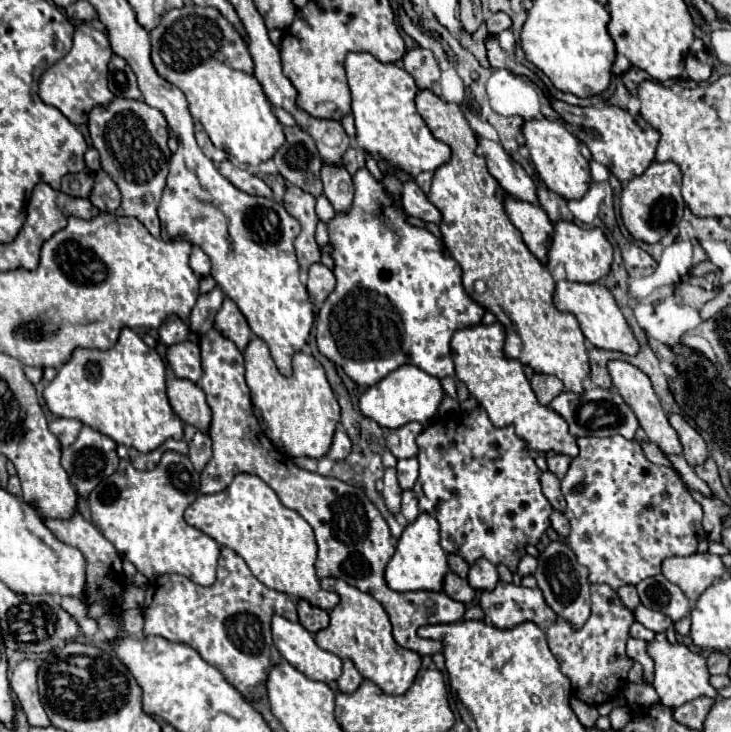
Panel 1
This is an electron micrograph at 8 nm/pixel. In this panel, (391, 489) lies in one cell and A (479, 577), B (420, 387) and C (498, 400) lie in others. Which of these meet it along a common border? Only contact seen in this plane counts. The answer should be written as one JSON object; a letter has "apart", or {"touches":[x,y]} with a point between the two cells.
{"A":"apart","B":"apart","C":"apart"}

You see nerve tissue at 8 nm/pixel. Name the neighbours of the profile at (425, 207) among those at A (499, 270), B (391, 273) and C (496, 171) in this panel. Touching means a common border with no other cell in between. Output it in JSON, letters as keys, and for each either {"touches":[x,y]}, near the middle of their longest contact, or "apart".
{"A":{"touches":[436,207]},"B":{"touches":[402,202]},"C":"apart"}

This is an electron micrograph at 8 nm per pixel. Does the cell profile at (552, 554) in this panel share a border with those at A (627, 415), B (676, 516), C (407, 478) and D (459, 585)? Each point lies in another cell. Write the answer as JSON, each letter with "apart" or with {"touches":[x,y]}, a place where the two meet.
{"A":"apart","B":{"touches":[579,561]},"C":"apart","D":"apart"}

